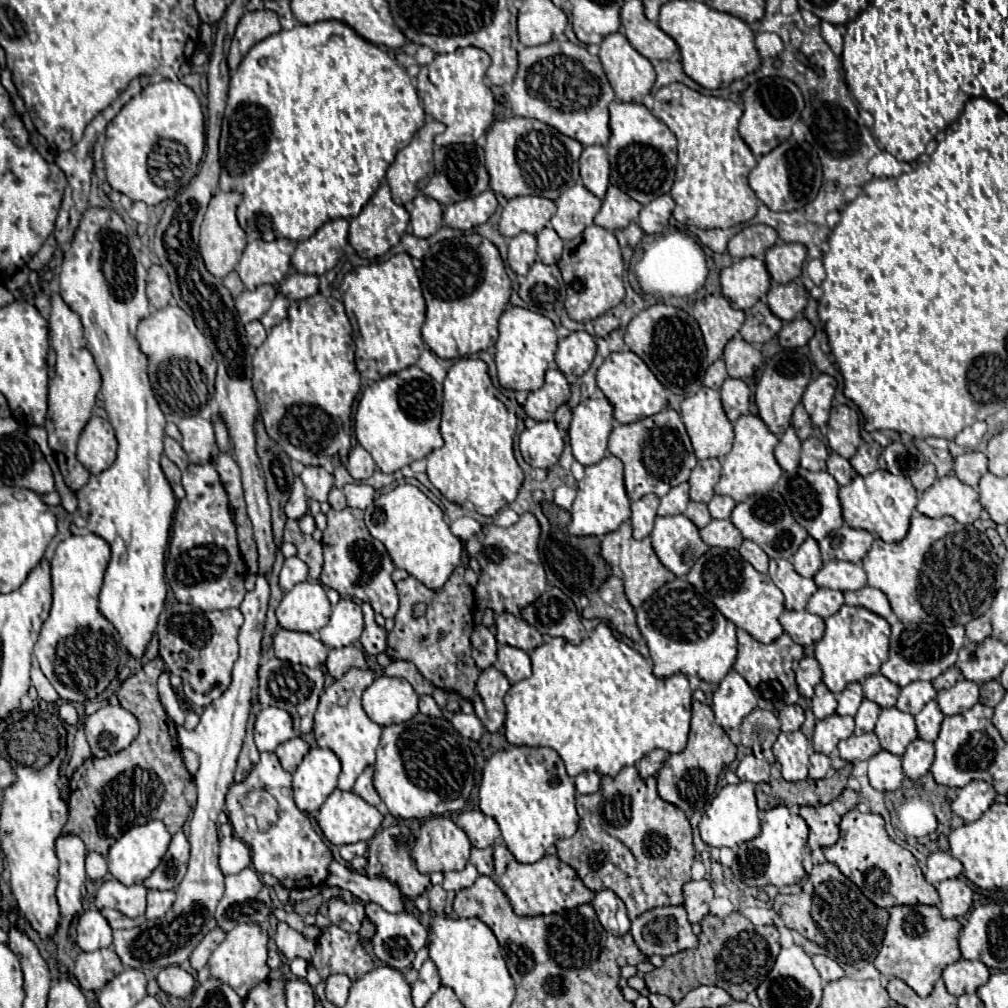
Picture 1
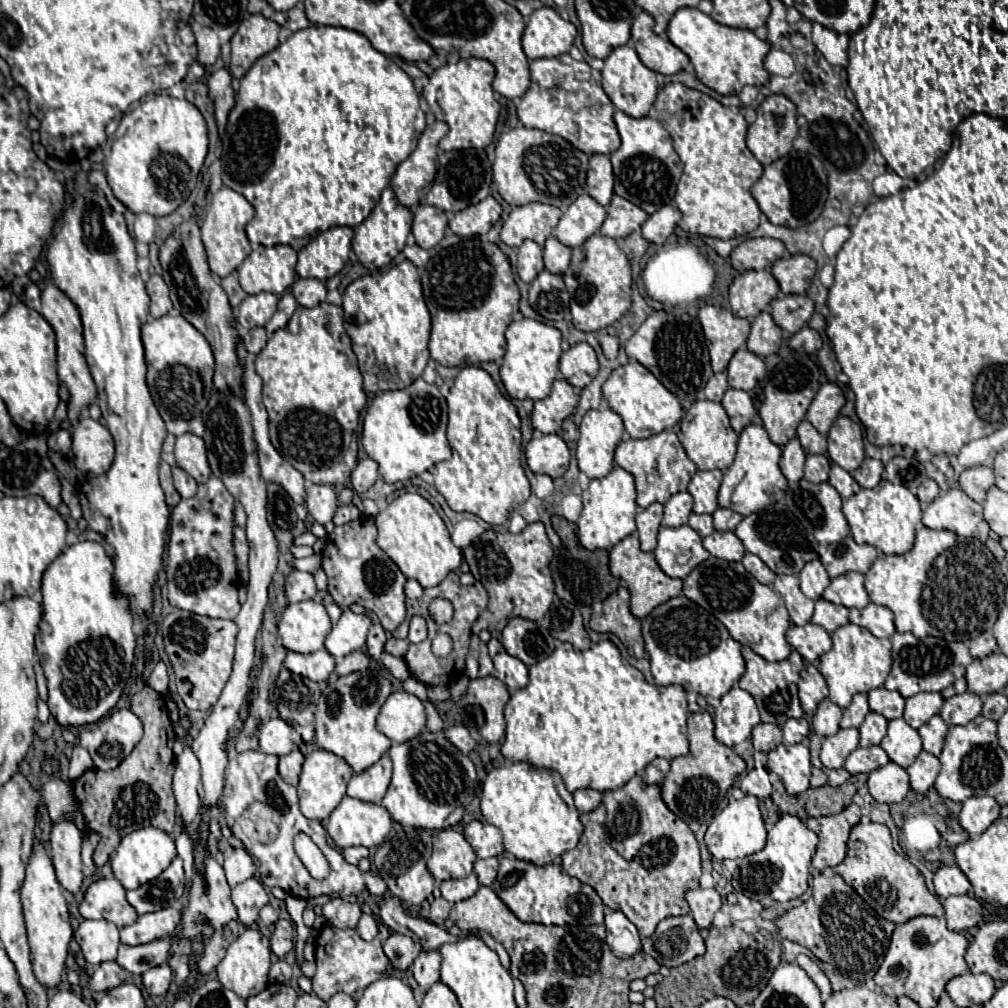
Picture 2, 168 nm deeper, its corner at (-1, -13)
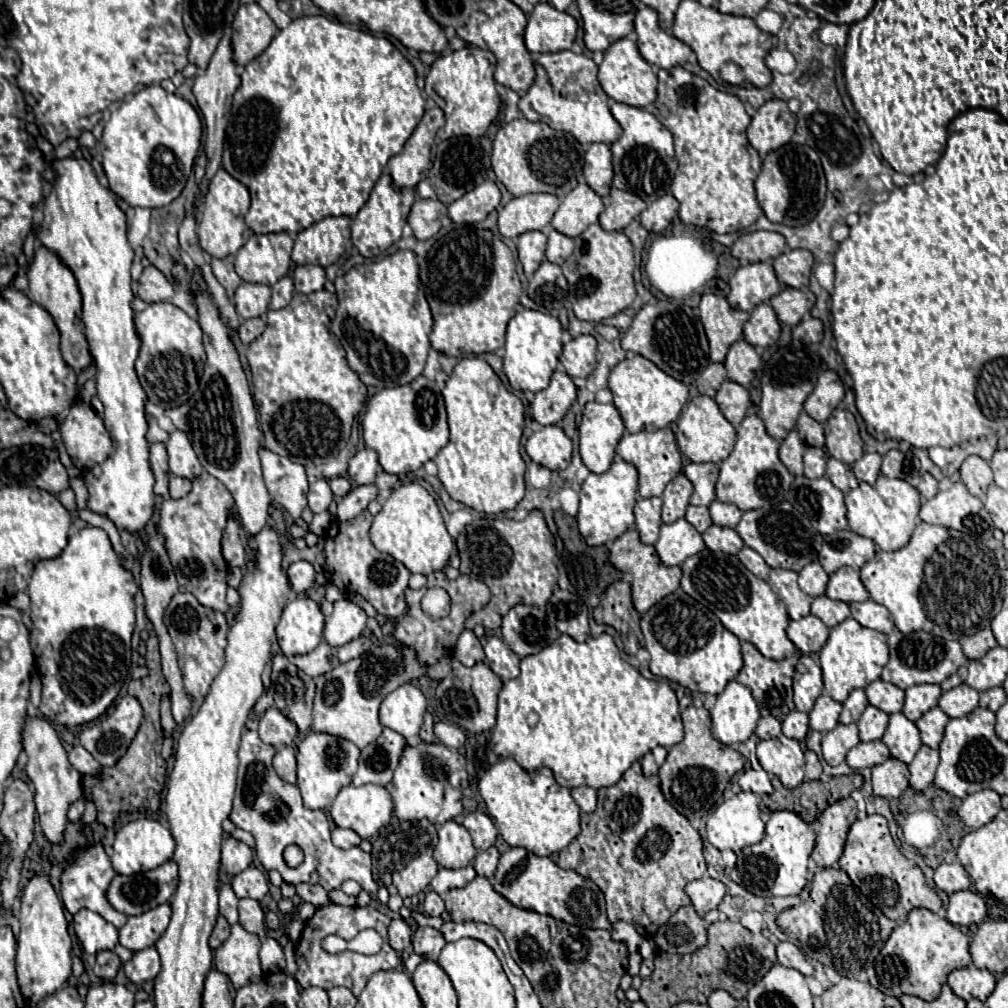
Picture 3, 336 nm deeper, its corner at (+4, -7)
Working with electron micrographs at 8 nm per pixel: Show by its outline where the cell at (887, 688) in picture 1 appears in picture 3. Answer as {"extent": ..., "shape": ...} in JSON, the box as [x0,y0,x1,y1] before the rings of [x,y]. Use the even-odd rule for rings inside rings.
{"extent":[865,680,905,714],"shape":[[[875,680],[865,688],[865,694],[867,694],[867,700],[871,706],[875,706],[887,714],[901,712],[901,708],[903,708],[905,692],[901,688],[897,688],[895,684]]]}

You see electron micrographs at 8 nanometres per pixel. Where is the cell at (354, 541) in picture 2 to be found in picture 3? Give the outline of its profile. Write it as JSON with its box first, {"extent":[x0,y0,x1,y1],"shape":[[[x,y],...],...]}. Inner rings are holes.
{"extent":[325,510,409,618],"shape":[[[363,510],[359,516],[347,522],[335,520],[325,536],[325,572],[335,580],[335,584],[345,586],[347,592],[361,594],[365,600],[373,604],[373,608],[383,616],[401,618],[405,614],[405,600],[403,592],[407,588],[409,570],[397,562],[393,556],[379,552],[369,540],[373,516],[369,510]]]}

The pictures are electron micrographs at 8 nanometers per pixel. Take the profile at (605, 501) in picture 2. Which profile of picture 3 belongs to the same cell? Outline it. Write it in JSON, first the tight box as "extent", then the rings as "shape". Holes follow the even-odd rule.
{"extent":[577,460,637,546],"shape":[[[615,460],[603,474],[589,474],[579,490],[581,506],[577,514],[579,532],[589,546],[603,546],[619,538],[627,528],[635,524],[633,506],[637,496],[637,470],[629,462]]]}

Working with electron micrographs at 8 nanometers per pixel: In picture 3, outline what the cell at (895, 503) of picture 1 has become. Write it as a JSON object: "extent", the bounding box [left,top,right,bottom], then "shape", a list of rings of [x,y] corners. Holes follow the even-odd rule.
{"extent":[845,474,921,550],"shape":[[[881,474],[875,486],[859,482],[855,490],[845,494],[849,528],[855,534],[873,540],[881,550],[899,550],[909,542],[913,528],[919,522],[919,502],[921,494],[905,480],[893,480]]]}

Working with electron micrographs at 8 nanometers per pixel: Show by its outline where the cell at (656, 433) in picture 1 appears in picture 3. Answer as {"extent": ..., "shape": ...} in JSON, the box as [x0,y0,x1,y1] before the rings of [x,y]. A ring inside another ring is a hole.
{"extent":[615,428,681,498],"shape":[[[661,428],[655,432],[637,432],[637,434],[629,434],[625,432],[623,438],[617,444],[615,450],[625,462],[633,464],[639,472],[639,494],[643,498],[651,498],[651,496],[661,496],[665,486],[675,480],[681,472],[681,452],[677,448],[675,442],[675,434],[671,432],[671,428]]]}

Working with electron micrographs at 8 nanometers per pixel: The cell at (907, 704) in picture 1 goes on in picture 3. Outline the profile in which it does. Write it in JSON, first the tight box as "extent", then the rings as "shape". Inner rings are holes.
{"extent":[903,684,941,720],"shape":[[[919,684],[919,686],[911,686],[905,690],[905,706],[903,706],[903,714],[909,720],[917,720],[919,716],[923,716],[927,710],[935,708],[941,696],[941,688],[937,684]]]}

